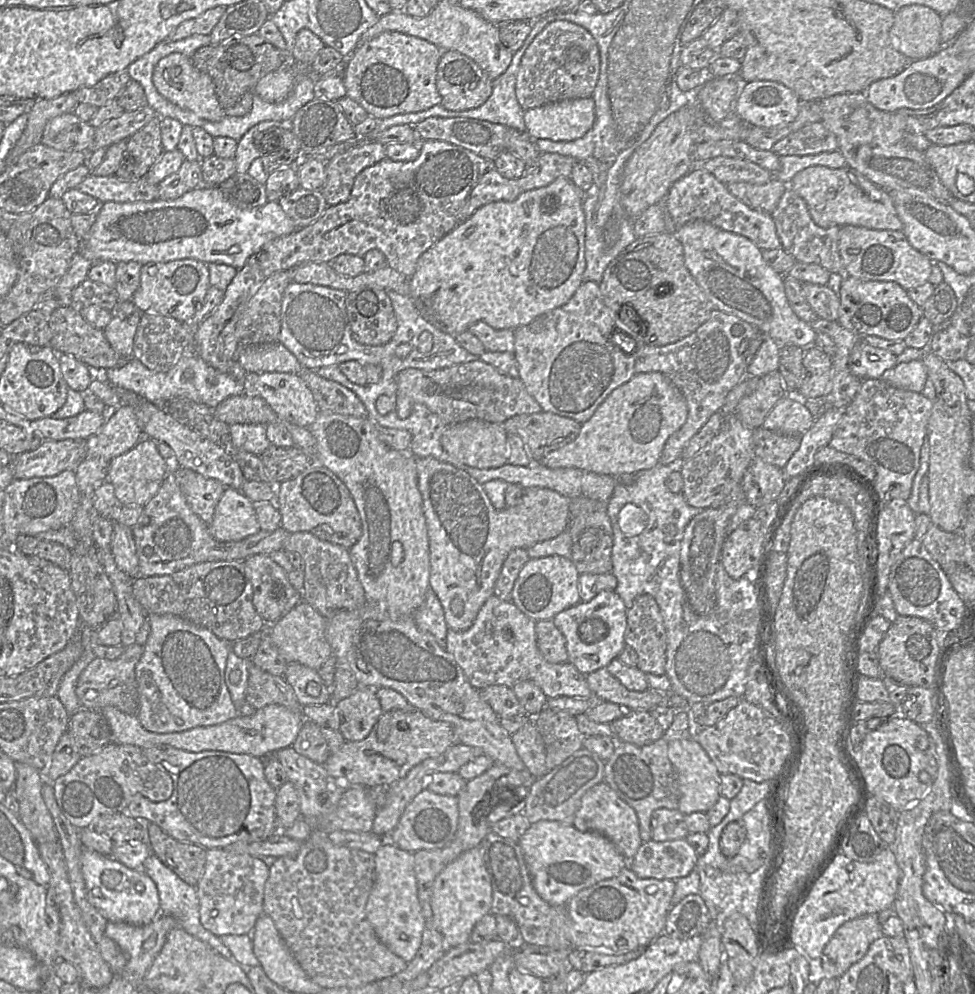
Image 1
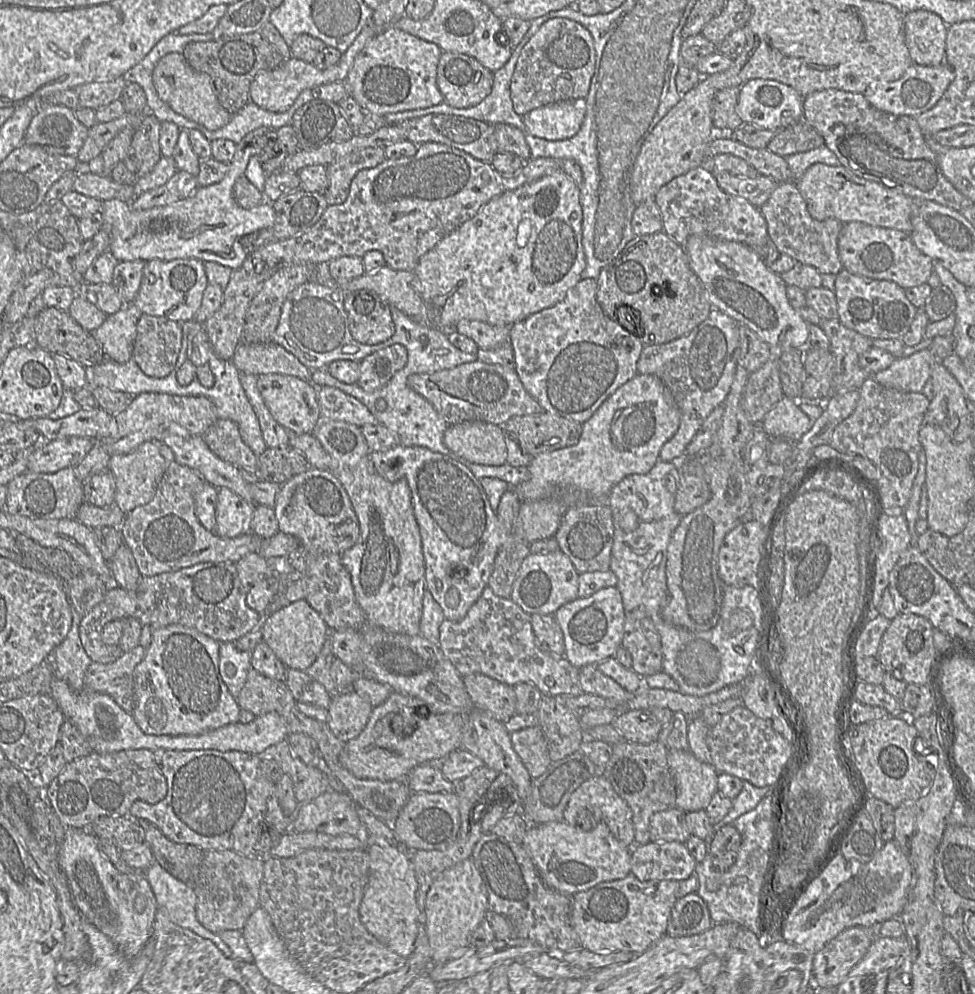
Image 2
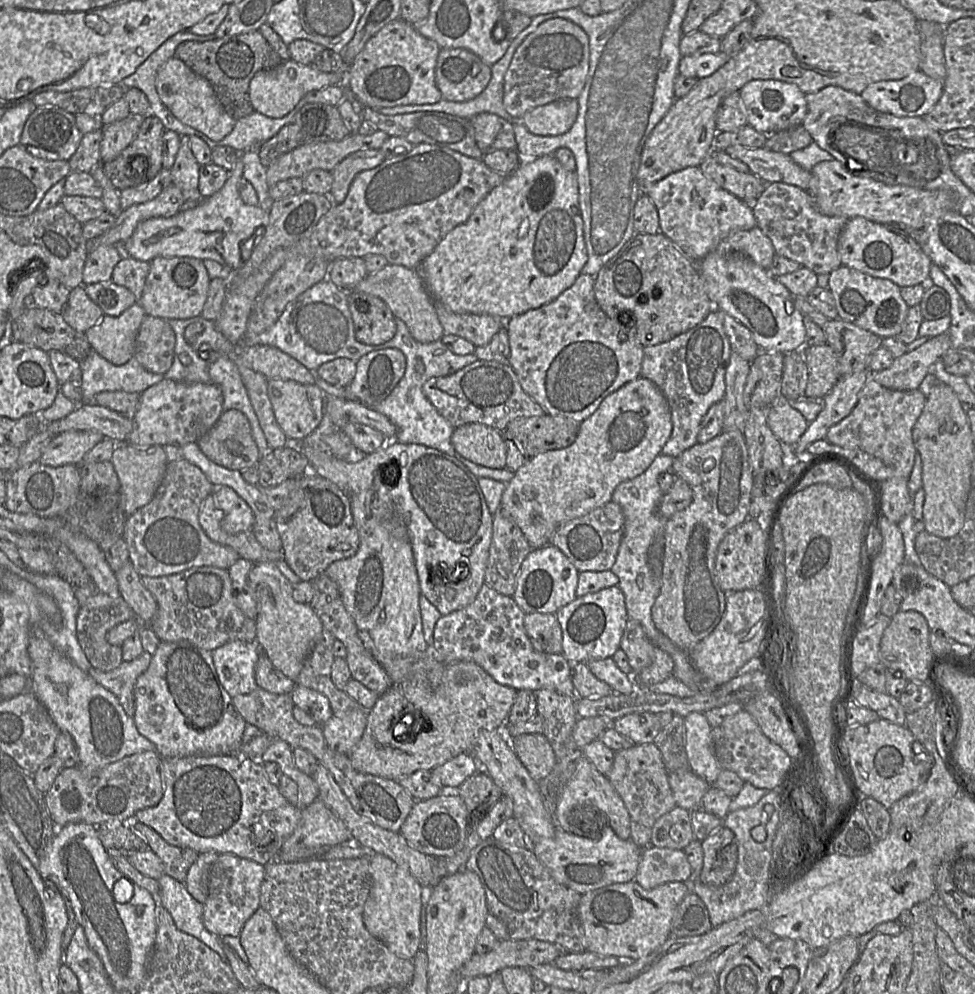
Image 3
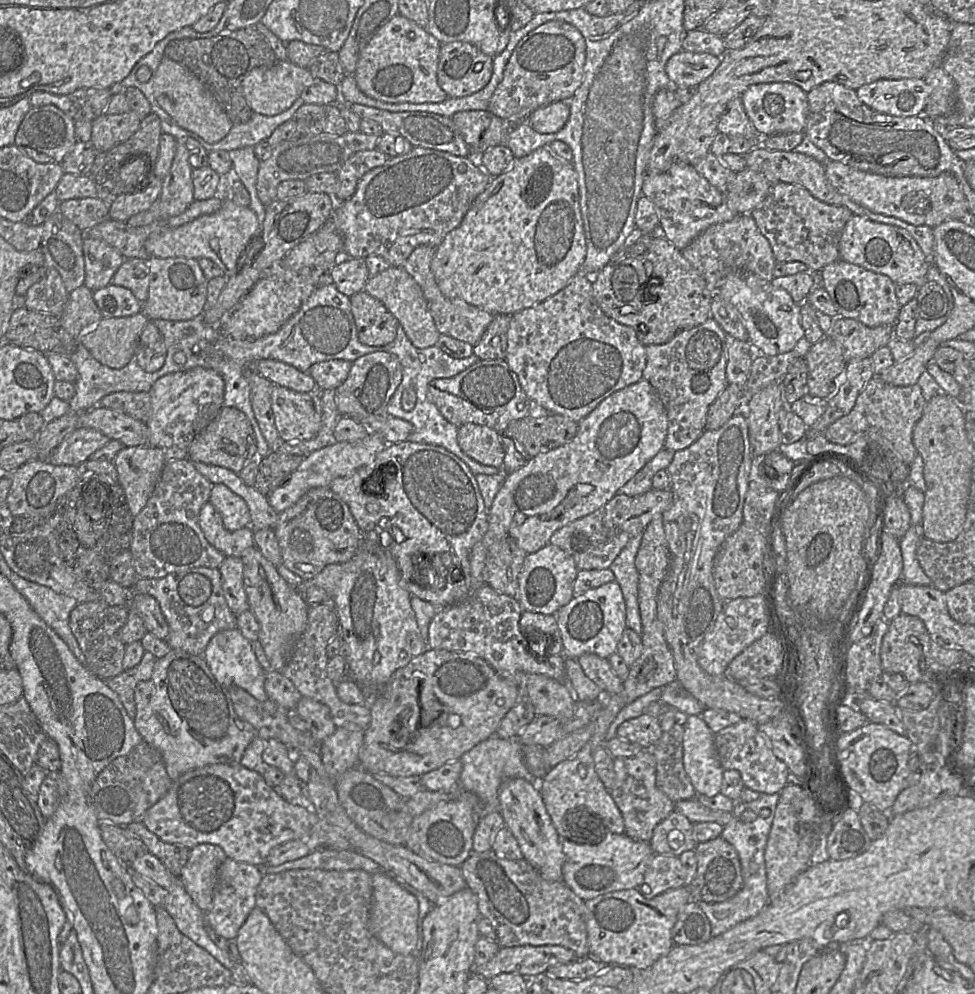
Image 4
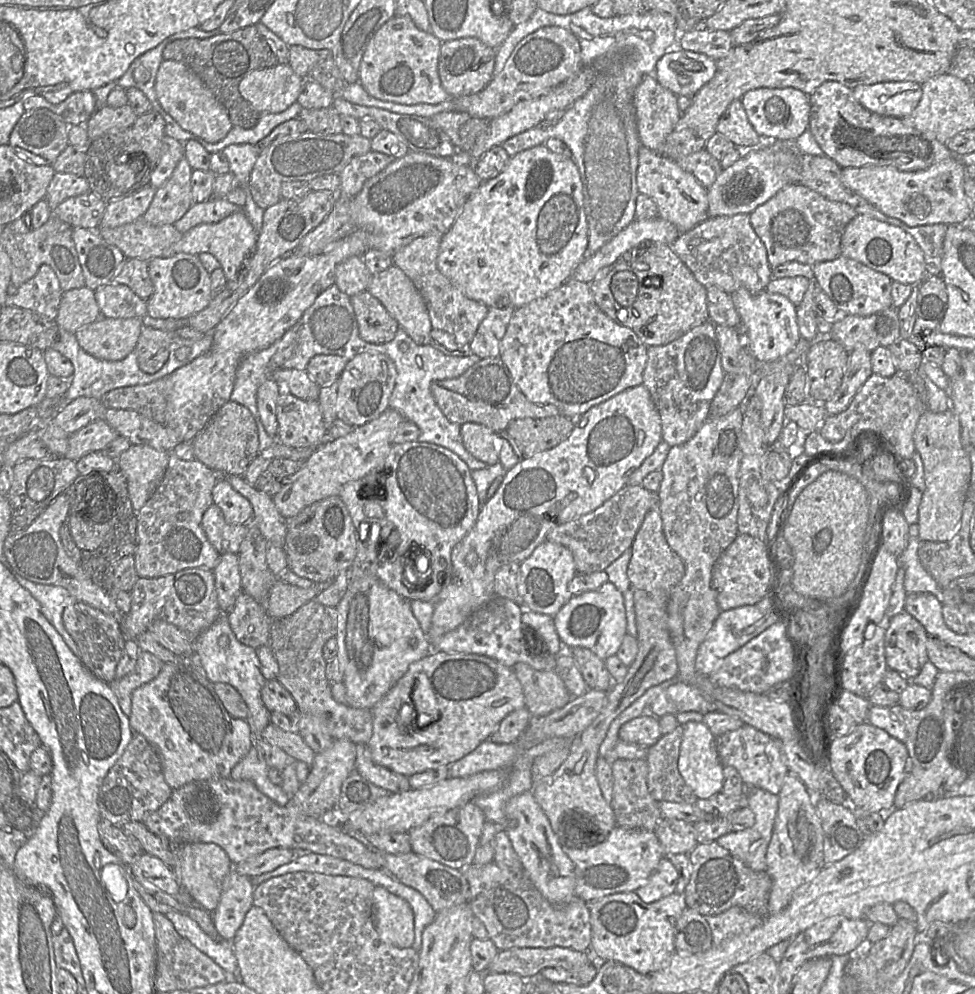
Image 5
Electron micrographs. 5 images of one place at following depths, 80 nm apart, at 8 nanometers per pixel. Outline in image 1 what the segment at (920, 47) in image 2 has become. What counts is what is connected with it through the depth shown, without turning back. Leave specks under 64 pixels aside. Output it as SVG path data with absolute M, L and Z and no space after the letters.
M913 4L895 12L891 37L909 60L935 54L942 47L942 16L930 7Z

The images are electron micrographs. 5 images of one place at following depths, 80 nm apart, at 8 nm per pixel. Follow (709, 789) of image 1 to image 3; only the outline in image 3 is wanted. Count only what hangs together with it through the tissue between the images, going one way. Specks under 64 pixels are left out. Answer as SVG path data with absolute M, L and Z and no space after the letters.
M691 769L670 773L669 783L676 806L690 812L701 808L702 798L711 787L706 780L696 775Z

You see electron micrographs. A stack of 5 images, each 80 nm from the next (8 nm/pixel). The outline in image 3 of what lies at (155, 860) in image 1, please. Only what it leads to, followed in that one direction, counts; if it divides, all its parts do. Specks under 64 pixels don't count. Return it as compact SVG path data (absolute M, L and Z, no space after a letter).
M164 874L158 880L159 902L172 916L175 926L215 951L224 963L230 965L222 949L220 937L208 931L203 924L203 904L186 889L184 883Z

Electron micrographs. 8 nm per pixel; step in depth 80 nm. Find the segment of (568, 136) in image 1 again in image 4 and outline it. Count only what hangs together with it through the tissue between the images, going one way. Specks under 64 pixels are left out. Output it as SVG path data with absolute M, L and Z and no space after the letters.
M554 102L538 108L525 120L536 132L541 134L555 133L567 123L570 115L568 102Z

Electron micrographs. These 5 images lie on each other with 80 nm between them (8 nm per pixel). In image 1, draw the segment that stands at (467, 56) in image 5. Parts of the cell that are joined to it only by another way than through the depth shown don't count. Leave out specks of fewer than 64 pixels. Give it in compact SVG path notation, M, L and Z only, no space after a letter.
M443 51L436 74L441 105L452 111L478 108L492 94L493 80L474 60L456 51Z

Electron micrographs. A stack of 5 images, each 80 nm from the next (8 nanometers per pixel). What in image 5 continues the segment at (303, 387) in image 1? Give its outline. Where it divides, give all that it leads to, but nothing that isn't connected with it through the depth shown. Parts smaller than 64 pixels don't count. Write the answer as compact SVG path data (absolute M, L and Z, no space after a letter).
M283 388L276 408L276 440L290 447L318 447L327 439L318 401L299 399Z

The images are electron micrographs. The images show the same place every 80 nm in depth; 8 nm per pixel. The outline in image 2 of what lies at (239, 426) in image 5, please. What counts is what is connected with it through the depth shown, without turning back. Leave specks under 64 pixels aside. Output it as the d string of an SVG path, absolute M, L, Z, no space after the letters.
M218 418L203 438L210 450L223 461L257 471L258 456L245 444L234 421Z

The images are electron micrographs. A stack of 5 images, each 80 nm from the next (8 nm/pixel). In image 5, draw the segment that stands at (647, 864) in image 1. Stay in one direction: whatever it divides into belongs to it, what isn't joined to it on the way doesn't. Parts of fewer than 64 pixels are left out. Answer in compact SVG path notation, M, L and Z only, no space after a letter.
M664 856L653 874L635 892L647 904L656 902L676 891L678 877L670 857Z

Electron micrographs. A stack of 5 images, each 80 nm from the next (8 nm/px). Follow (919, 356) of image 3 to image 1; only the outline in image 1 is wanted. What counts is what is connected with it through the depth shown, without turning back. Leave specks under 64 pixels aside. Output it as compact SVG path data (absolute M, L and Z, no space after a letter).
M920 359L897 363L881 376L882 380L894 387L916 393L923 391L927 378L927 369Z

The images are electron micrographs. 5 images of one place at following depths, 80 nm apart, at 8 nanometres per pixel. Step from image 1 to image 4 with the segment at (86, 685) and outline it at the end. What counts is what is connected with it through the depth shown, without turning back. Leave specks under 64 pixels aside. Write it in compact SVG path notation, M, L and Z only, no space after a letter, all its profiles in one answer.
M145 651L140 662L131 669L123 670L117 676L104 680L118 695L128 716L135 717L136 707L134 691L138 683L148 680L154 669L157 658Z

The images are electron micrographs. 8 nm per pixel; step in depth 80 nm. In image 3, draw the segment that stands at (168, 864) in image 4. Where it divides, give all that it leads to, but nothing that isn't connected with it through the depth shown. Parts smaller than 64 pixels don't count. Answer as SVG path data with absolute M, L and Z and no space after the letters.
M128 822L132 830L140 835L151 849L162 861L164 871L171 878L184 883L187 872L196 861L199 852L189 847L180 847L167 843L151 827L139 822Z

